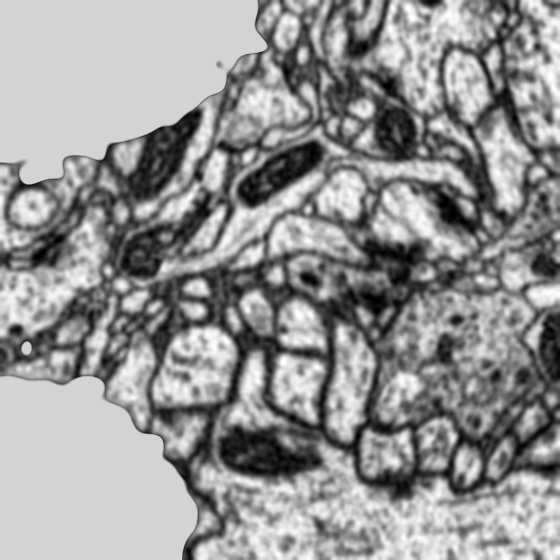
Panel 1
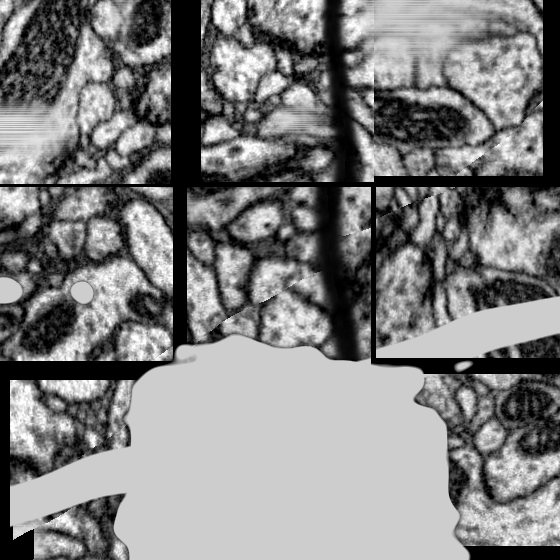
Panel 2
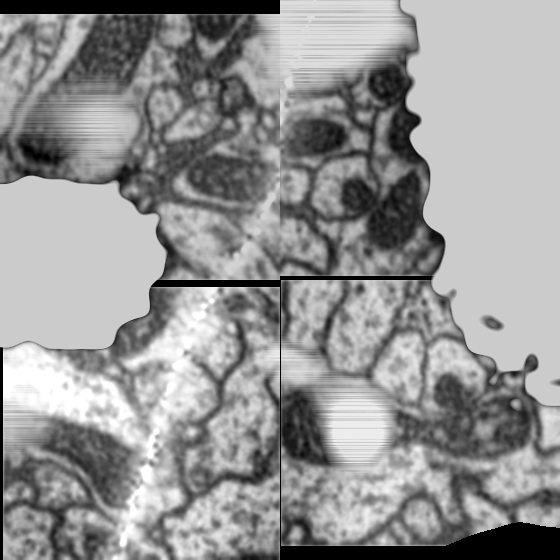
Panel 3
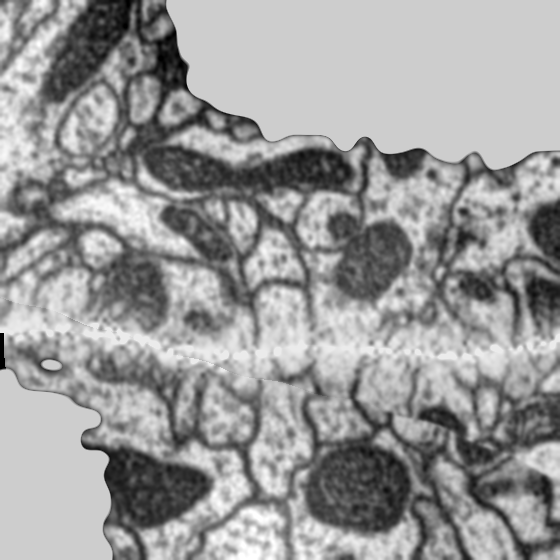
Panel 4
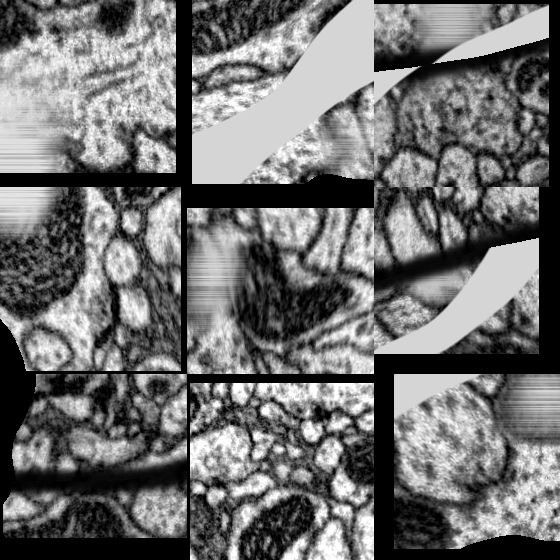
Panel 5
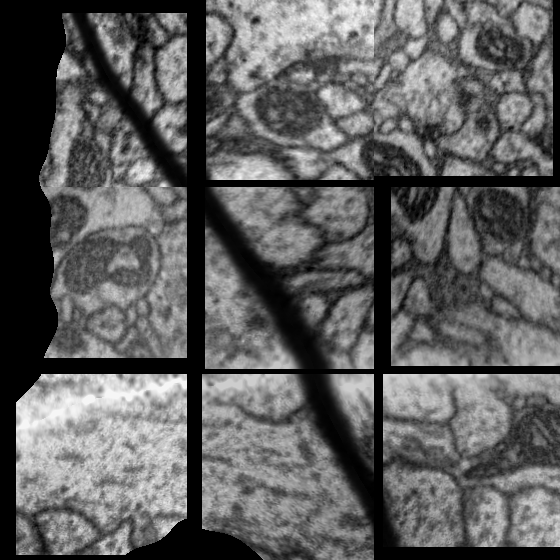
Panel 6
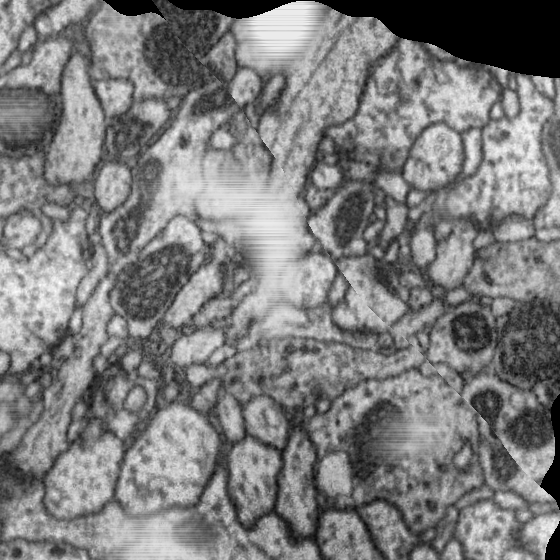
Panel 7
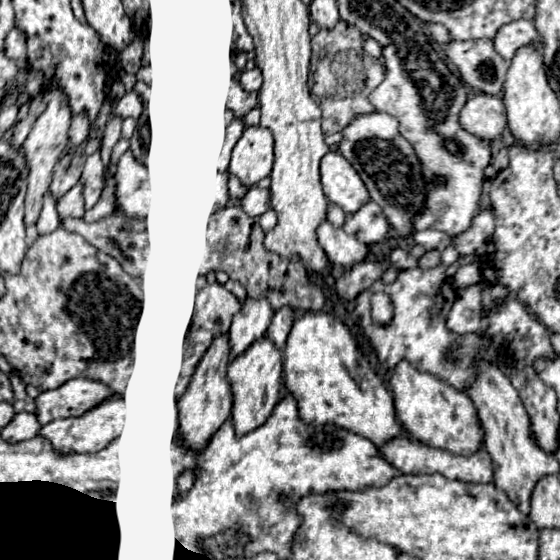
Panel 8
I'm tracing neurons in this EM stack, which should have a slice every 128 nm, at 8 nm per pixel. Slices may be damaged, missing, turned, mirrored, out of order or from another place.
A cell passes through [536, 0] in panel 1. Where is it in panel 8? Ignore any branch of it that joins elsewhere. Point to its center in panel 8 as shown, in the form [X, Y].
[75, 55]

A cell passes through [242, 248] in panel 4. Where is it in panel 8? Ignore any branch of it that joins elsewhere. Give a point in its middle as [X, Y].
[253, 318]

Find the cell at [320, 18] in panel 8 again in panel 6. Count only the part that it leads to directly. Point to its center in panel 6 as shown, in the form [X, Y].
[408, 10]

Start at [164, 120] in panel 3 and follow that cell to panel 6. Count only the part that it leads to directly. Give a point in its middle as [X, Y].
[514, 109]

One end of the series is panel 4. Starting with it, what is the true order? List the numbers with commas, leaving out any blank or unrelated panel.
4, 3, 2, 5, 6, 1, 7, 8

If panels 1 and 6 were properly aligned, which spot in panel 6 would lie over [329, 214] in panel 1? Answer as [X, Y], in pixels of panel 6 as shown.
[345, 227]

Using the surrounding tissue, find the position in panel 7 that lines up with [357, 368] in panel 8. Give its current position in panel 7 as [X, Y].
[152, 451]

